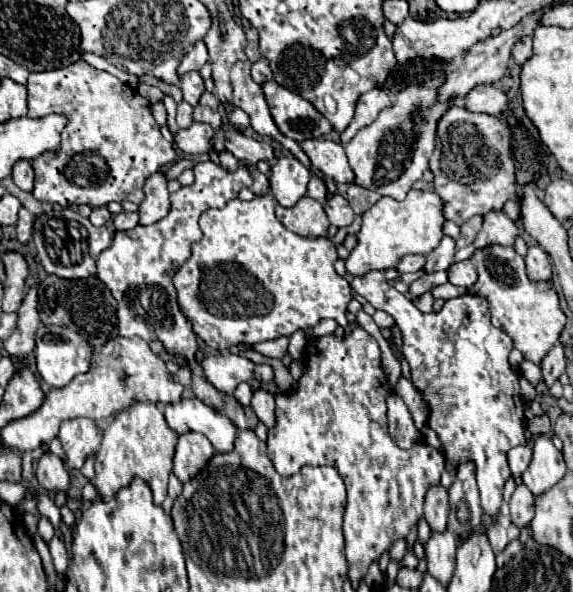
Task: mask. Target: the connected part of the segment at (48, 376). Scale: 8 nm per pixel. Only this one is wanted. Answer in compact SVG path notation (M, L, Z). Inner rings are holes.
M41 325L35 333L35 359L37 373L49 387L65 387L75 375L85 373L89 369L93 347L75 331L57 325Z

